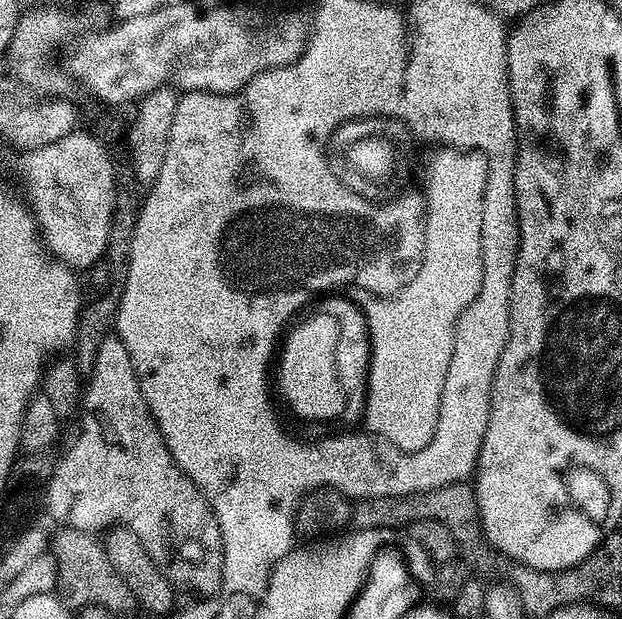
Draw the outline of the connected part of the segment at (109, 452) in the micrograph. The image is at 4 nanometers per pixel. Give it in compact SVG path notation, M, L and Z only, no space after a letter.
M109 335L102 343L102 347L98 347L98 355L94 359L94 367L86 381L86 388L82 393L82 412L79 414L78 421L81 421L80 434L76 437L76 442L68 449L68 454L61 461L55 462L52 470L52 477L48 480L48 491L46 494L46 509L52 512L52 517L56 521L61 521L61 526L70 529L83 529L85 531L107 530L114 525L124 525L130 531L134 531L134 535L138 535L138 539L142 539L142 543L148 550L152 552L152 558L158 563L162 563L162 568L169 578L181 590L189 589L190 592L196 593L192 595L212 595L208 593L220 593L224 580L222 579L222 567L224 566L224 548L222 547L222 535L220 528L216 522L216 517L212 513L212 508L208 506L208 500L204 498L194 482L180 470L178 463L174 463L174 459L170 455L170 451L166 447L166 443L160 434L160 428L156 425L156 418L152 416L152 409L146 403L146 399L140 390L140 384L136 378L134 371L134 363L130 359L130 351L126 351L126 343L122 343L119 337Z

